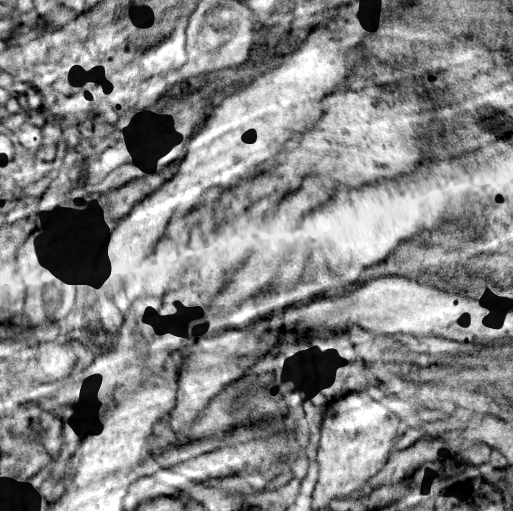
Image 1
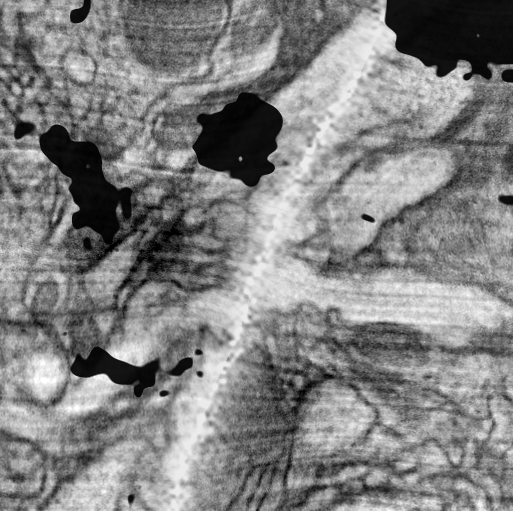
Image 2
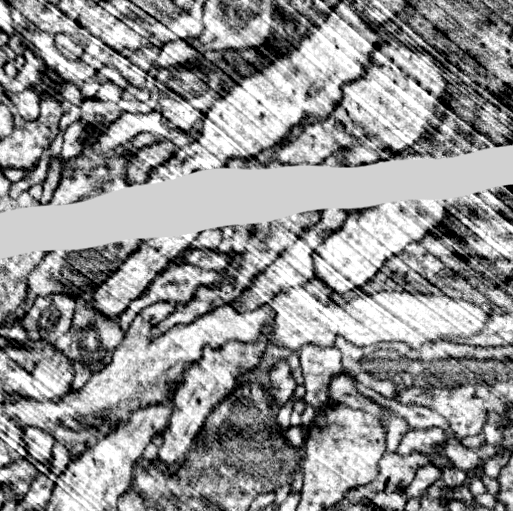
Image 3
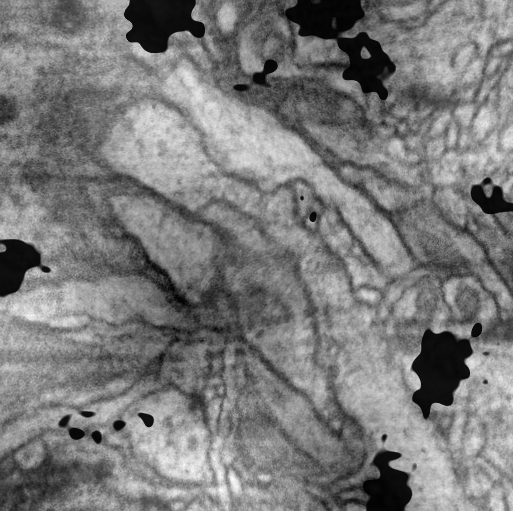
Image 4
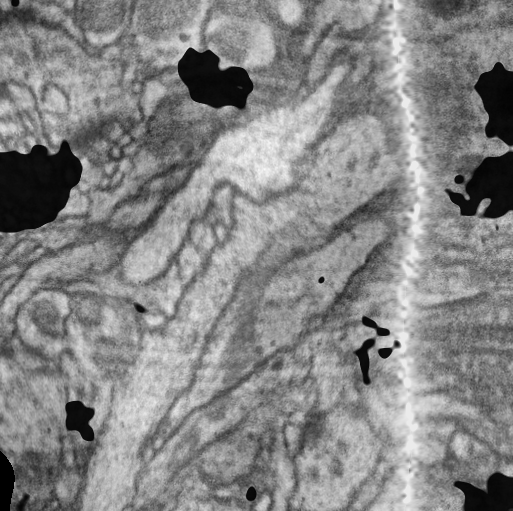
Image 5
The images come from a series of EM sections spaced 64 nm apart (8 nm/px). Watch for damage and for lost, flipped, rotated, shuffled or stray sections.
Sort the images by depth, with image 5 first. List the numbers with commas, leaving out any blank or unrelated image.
5, 4, 1, 3, 2

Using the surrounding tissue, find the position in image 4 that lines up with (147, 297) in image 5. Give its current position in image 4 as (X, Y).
(376, 274)

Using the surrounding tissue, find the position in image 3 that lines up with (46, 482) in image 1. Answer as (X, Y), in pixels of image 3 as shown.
(37, 498)

